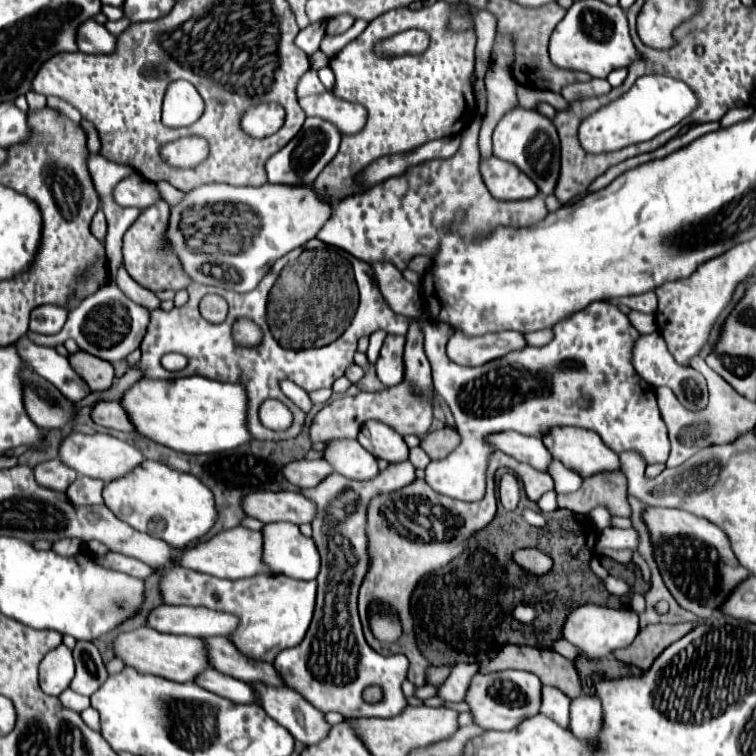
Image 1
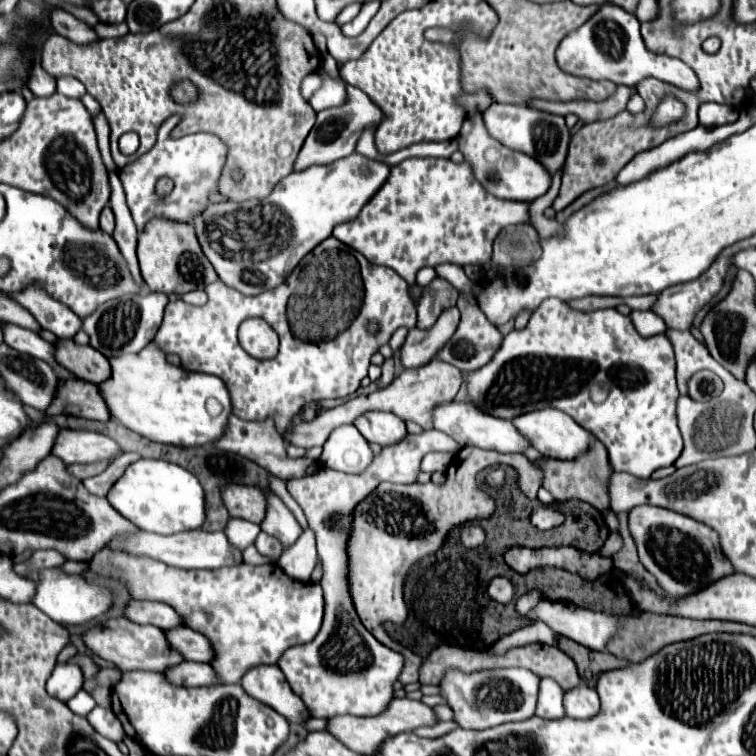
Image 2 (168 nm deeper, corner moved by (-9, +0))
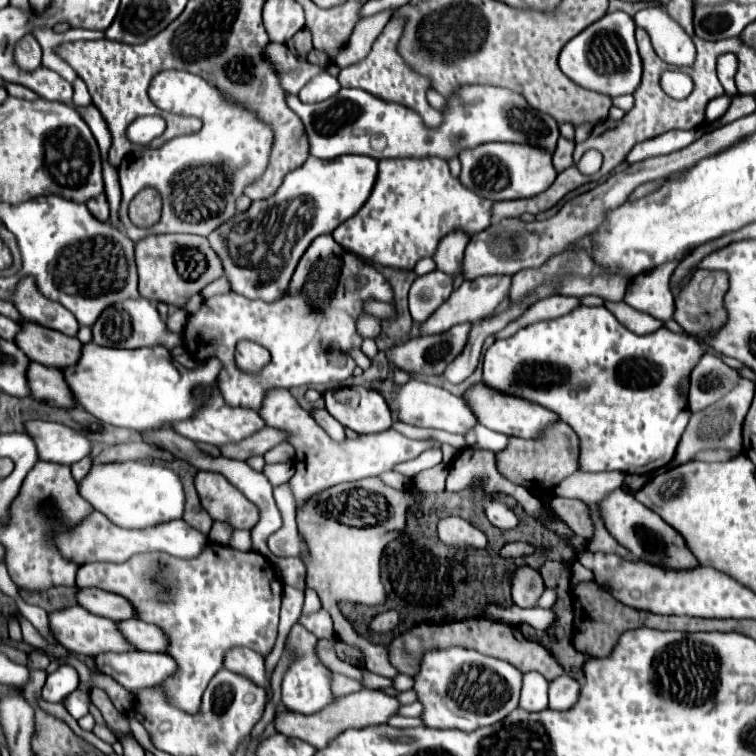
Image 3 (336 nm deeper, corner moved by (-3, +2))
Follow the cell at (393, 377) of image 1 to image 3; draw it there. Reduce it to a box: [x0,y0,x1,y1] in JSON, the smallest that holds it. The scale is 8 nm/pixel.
[420,276,512,336]

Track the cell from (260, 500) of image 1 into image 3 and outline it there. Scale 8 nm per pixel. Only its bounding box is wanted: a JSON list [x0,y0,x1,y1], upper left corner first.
[196,472,254,530]

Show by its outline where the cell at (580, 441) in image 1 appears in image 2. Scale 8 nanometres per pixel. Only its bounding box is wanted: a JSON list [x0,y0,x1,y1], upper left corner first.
[512,408,592,460]

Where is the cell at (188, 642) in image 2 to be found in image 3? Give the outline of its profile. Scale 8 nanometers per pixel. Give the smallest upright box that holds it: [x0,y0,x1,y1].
[118,620,170,652]

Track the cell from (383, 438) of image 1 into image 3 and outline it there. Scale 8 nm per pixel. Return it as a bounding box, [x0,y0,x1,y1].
[324,388,394,434]

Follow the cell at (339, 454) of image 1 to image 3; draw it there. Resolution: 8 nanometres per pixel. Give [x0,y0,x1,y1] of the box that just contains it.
[312,410,346,442]

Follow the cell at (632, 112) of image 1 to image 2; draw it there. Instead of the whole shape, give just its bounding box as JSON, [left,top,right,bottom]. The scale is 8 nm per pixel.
[652,96,684,126]

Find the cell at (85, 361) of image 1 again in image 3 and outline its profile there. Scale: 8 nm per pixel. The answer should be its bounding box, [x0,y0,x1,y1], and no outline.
[18,320,82,370]

